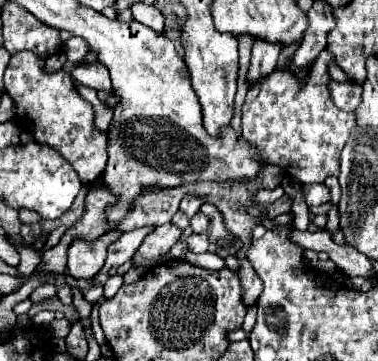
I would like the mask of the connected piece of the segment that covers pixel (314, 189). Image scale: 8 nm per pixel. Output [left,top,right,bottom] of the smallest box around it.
[302,184,331,208]

